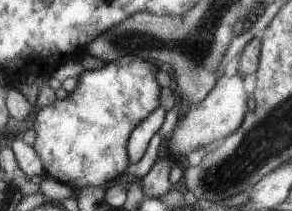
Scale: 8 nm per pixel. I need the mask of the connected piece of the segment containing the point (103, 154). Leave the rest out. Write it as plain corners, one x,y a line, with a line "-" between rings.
126,55
101,68
84,71
77,77
77,86
66,98
56,99
42,107
35,118
34,130
37,133
33,144
43,162
46,175
59,180
75,189
85,186
102,187
117,176
123,174
129,166
127,142
132,131
152,114
154,106
158,108
160,84
156,80
159,69
142,57

